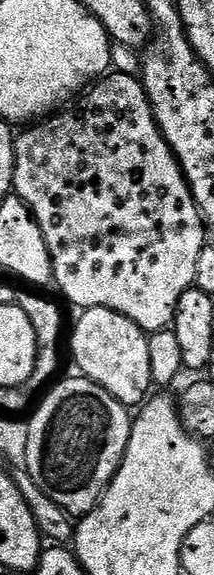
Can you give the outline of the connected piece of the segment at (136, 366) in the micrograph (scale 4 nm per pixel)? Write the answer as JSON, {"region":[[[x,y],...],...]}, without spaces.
{"region":[[[106,308],[85,310],[72,330],[72,358],[83,377],[97,382],[110,396],[129,408],[136,408],[149,397],[154,383],[150,372],[148,334],[126,316]]]}

